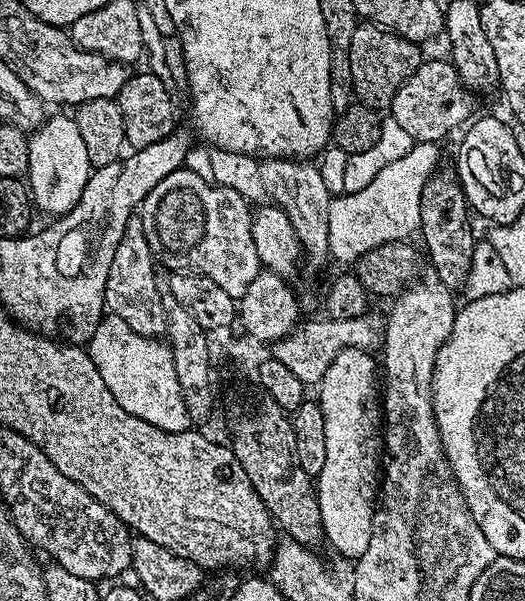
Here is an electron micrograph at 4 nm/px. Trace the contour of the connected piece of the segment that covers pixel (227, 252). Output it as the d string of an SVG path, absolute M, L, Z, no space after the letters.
M187 168L177 170L164 176L164 180L148 192L140 207L140 219L148 248L159 263L162 261L167 266L167 271L203 274L208 280L216 280L235 300L242 298L248 284L256 280L260 263L256 244L252 244L252 206L232 188L206 182Z

